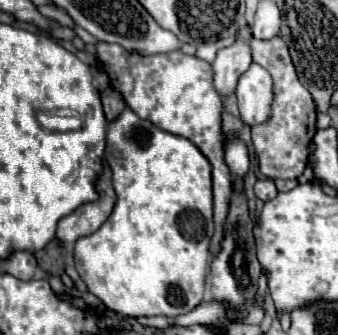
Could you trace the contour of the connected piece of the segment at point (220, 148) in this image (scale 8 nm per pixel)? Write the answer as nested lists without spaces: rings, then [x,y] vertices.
[[[96,42],[96,58],[108,74],[112,88],[122,94],[130,110],[134,110],[142,120],[152,122],[164,132],[188,138],[212,164],[216,232],[210,242],[210,258],[214,258],[220,252],[220,244],[224,240],[224,226],[232,200],[232,172],[224,160],[222,98],[212,86],[212,66],[196,56],[184,54],[182,50],[142,56],[108,42]]]

